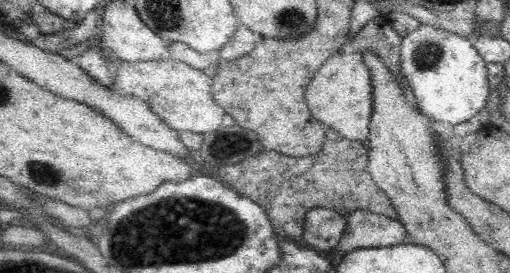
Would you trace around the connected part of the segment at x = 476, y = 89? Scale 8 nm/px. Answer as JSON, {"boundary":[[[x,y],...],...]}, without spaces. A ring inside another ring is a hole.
{"boundary":[[[422,24],[402,38],[400,62],[400,77],[409,83],[421,113],[432,122],[461,124],[485,109],[489,95],[487,63],[469,38]]]}

